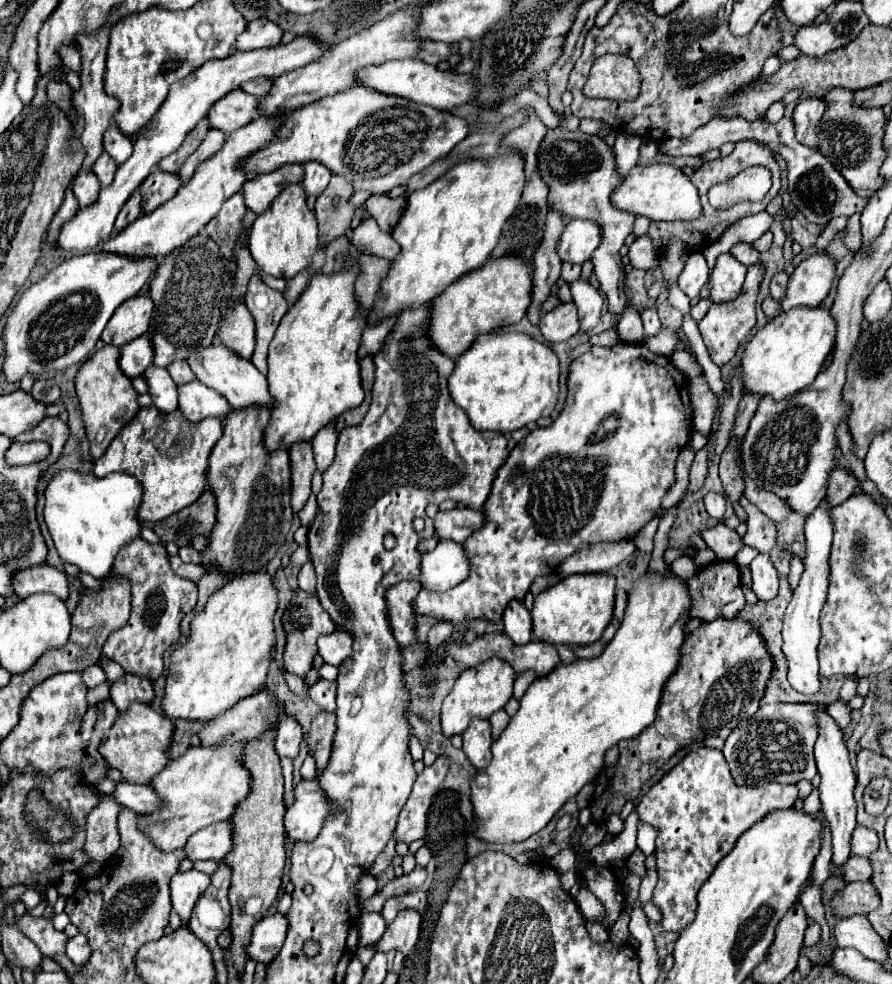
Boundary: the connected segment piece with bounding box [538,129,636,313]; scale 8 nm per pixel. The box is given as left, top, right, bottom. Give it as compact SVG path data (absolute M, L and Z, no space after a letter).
M550 129L538 153L538 169L550 187L548 199L560 213L568 217L594 219L600 223L600 227L604 227L604 241L600 243L600 249L596 249L596 253L592 255L594 275L600 281L600 289L608 297L608 309L620 313L628 303L624 293L626 273L620 259L620 249L624 245L624 239L632 233L636 215L632 215L630 211L616 209L612 205L612 193L622 181L622 175L616 169L614 149L608 147L606 141L598 135L584 135L582 131L570 133L562 129Z

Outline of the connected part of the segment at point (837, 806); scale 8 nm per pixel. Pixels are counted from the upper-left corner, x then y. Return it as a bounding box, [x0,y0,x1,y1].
[814,711,856,867]

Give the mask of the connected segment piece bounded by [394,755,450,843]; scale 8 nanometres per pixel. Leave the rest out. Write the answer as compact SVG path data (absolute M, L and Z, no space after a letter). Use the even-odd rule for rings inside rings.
M444 755L438 757L434 761L434 765L424 769L424 781L414 783L414 789L412 789L408 801L398 815L398 825L394 831L396 841L412 843L412 841L424 837L428 809L430 809L432 799L436 797L440 785L444 783L448 771L450 771L450 757L444 757Z

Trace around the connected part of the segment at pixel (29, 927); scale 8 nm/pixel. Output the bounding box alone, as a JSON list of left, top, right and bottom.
[18,913,68,959]

